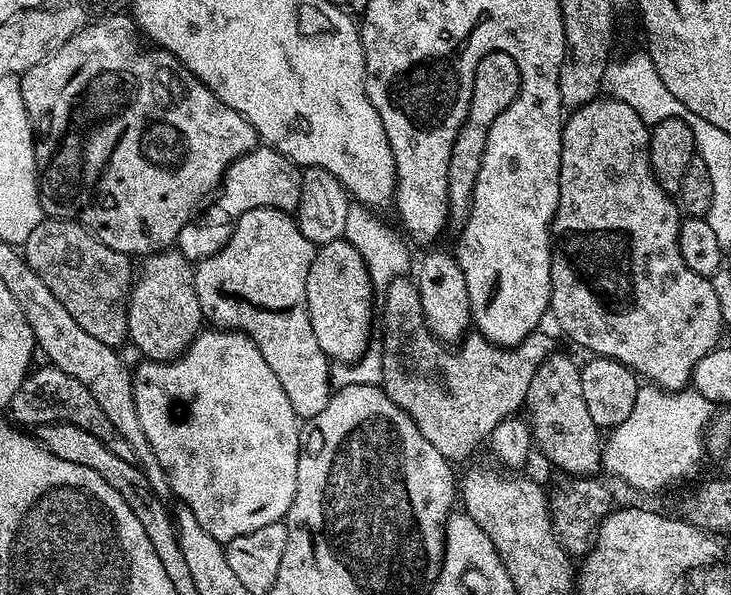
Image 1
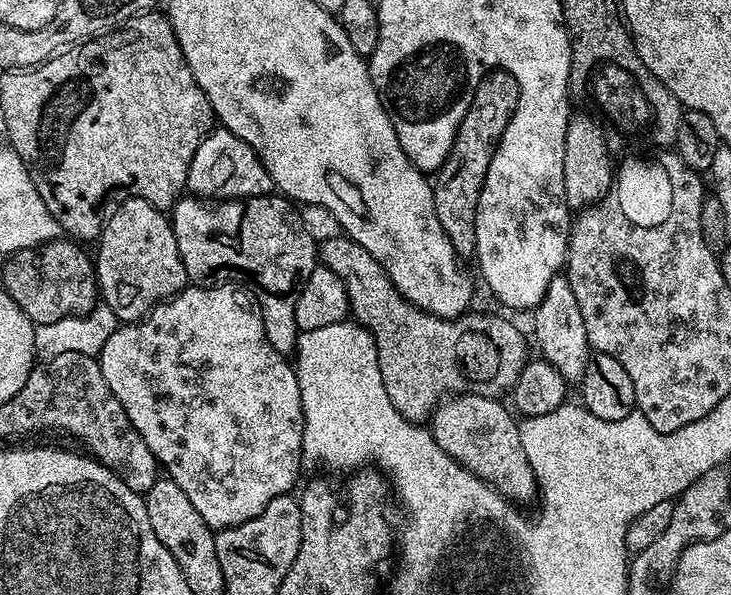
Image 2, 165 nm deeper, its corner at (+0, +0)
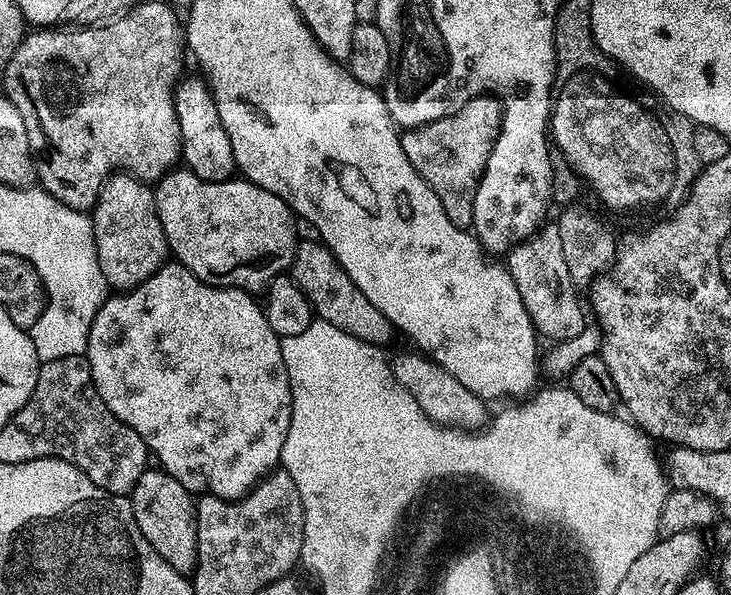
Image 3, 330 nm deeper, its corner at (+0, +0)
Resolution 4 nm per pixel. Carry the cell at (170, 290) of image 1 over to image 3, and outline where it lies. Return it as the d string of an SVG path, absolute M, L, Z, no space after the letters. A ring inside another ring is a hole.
M127 174L109 175L90 215L98 250L98 266L109 289L137 288L160 271L169 259L168 239L158 218L156 194L145 181Z

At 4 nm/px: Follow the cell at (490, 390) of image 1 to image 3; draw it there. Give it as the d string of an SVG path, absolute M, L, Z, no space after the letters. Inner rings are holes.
M300 240L292 259L290 275L312 301L315 315L319 319L338 326L338 330L346 330L346 334L368 344L385 346L384 344L391 342L394 329L386 314L382 314L382 310L378 310L378 306L374 306L370 298L366 298L366 294L362 294L362 290L354 286L354 282L350 282L350 278L325 244L316 240Z

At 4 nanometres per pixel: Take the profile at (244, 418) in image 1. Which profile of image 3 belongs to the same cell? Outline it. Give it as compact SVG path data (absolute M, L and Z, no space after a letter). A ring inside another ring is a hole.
M166 262L160 271L154 273L146 282L139 284L137 288L123 294L109 295L90 326L86 359L92 371L92 381L102 402L106 402L108 409L126 426L130 426L130 430L134 430L138 438L142 438L155 463L178 482L182 482L185 490L193 494L217 496L223 500L238 500L242 496L247 496L264 477L271 476L277 471L280 464L282 446L286 442L292 417L290 378L286 374L286 362L282 362L281 337L276 336L274 330L270 330L263 307L252 300L255 299L240 288L215 288L213 284L203 284L181 264Z

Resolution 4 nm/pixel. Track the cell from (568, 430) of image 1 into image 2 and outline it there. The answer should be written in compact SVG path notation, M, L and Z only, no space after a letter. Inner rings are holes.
M557 274L550 286L546 286L546 294L536 305L534 315L539 355L547 360L569 385L579 385L586 374L590 345L586 334L586 322L582 322L582 310L578 310L578 298L574 298L574 290L570 290L567 275Z

